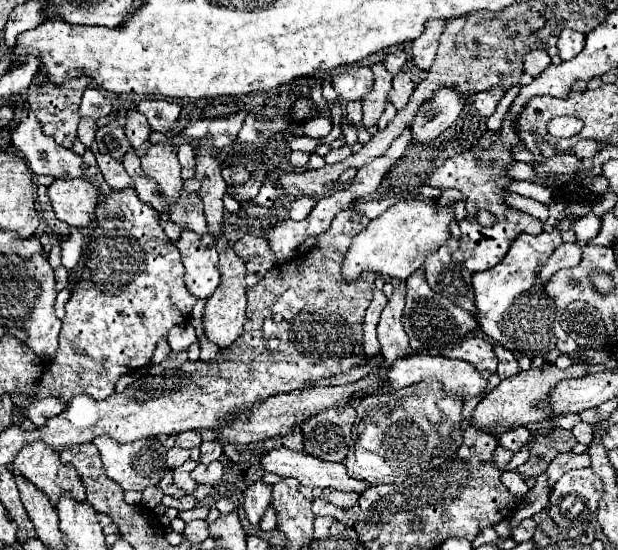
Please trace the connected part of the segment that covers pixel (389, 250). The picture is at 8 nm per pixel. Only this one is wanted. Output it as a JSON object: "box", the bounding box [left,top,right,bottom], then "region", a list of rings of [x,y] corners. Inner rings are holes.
{"box":[342,202,452,282],"region":[[[426,202],[394,204],[382,216],[370,220],[370,224],[352,238],[352,244],[342,262],[344,282],[356,282],[364,272],[374,272],[380,278],[406,280],[424,264],[430,252],[438,250],[450,238],[448,224],[452,218],[452,206],[438,208],[436,204]]]}

